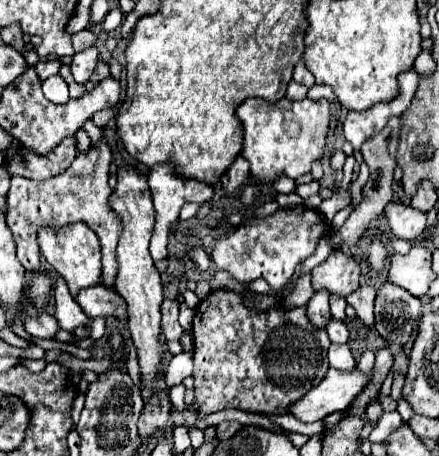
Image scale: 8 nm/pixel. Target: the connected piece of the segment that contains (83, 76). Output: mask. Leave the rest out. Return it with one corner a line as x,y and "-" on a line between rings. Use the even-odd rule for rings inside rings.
89,46
83,52
75,54
73,64
71,64
71,72
73,72
75,82
85,84
89,80
89,76
93,74
93,68
95,68
97,60
99,60
99,52
97,52
95,46

